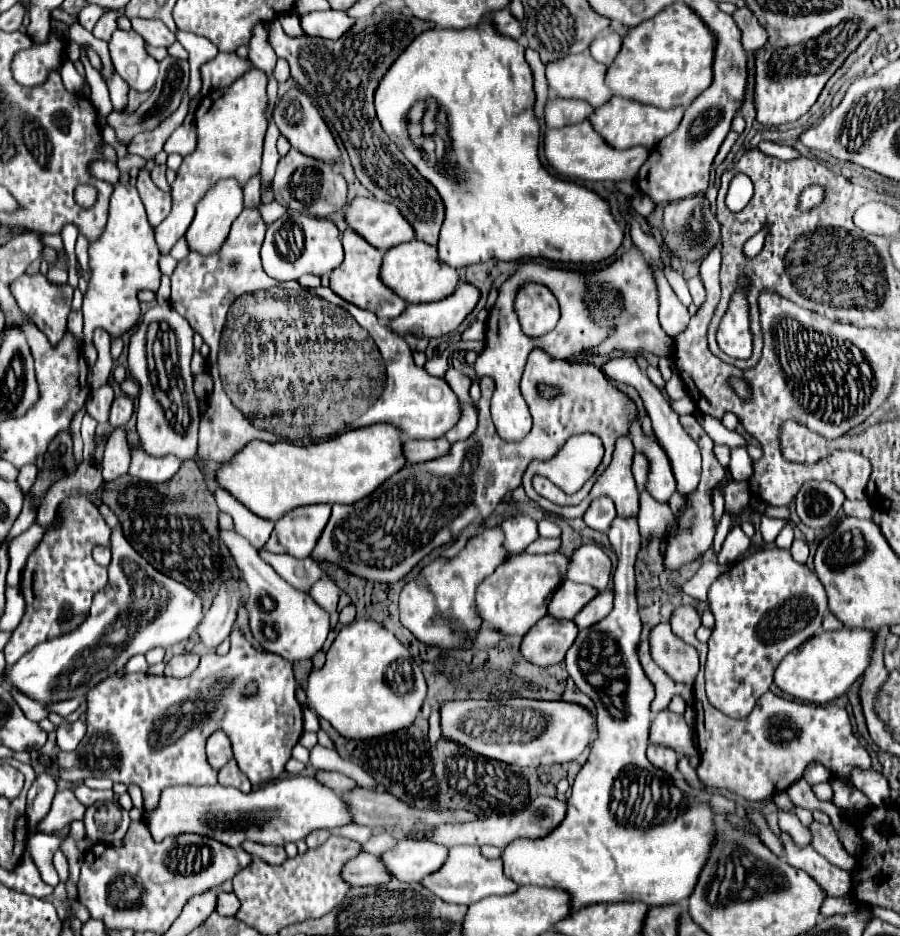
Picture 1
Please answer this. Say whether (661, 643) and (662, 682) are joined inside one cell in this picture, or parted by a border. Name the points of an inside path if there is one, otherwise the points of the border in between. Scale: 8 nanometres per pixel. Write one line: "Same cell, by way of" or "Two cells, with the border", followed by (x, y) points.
Two cells, with the border (649, 638), (651, 654), (655, 662), (664, 671), (667, 671), (673, 680), (693, 686)

